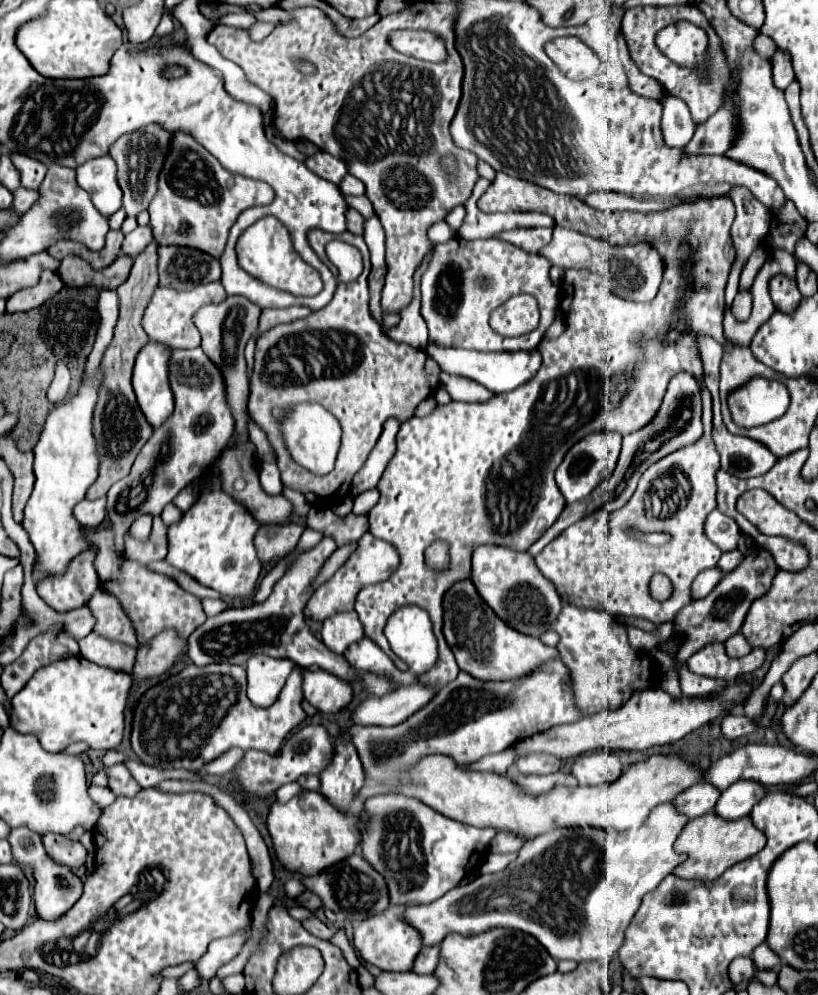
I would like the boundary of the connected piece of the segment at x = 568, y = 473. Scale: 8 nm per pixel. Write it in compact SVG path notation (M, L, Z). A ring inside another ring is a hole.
M605 431L591 433L569 449L569 453L565 455L563 463L557 467L557 473L555 473L557 485L559 485L567 505L587 497L609 473L613 473L613 469L617 465L619 451L621 451L621 435L619 433L605 433Z

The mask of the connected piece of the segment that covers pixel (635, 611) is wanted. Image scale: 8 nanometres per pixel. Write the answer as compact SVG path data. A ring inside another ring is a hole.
M703 385L701 397L705 427L705 437L701 441L693 443L691 447L683 447L651 465L641 477L639 487L629 499L627 507L621 507L621 511L617 509L607 515L601 515L601 511L597 511L583 517L581 521L567 527L535 557L539 571L549 581L553 581L565 603L585 609L603 609L607 613L645 617L651 623L665 623L671 621L671 617L675 617L681 607L693 601L689 593L697 573L717 565L721 549L709 541L703 525L707 515L715 509L715 471L719 469L719 457L713 449L711 437L712 397ZM655 479L669 481L673 491L671 497L677 497L677 511L669 517L647 517L643 499ZM629 531L667 531L673 533L673 541L663 547L651 547L633 539ZM655 573L667 575L673 583L673 595L667 601L655 601L649 595L649 581Z

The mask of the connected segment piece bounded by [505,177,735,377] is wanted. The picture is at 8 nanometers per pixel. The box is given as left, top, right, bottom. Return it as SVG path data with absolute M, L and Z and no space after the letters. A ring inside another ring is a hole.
M509 177L509 191L513 193L511 205L505 209L511 213L517 211L537 211L547 213L555 219L555 225L569 227L583 235L593 235L605 239L609 245L631 245L631 243L651 243L663 255L665 273L663 283L659 287L661 301L661 321L665 321L665 329L677 327L675 313L681 313L685 319L685 329L679 337L679 359L685 361L685 371L693 377L701 377L701 361L695 349L695 337L709 335L719 341L719 329L723 329L724 311L726 307L725 288L729 276L729 269L735 257L735 249L731 245L729 227L735 217L735 205L729 197L715 197L707 201L697 201L691 205L671 207L659 213L631 213L631 211L617 211L607 213L589 207L581 199L559 195L549 189L537 187L535 183ZM681 267L687 267L689 277L683 277ZM691 285L691 295L685 299L683 287Z

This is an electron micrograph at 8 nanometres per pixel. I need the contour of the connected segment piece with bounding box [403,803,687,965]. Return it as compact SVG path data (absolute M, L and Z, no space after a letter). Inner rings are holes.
M657 805L637 829L617 833L613 829L553 829L527 841L517 859L511 861L503 871L493 875L479 875L467 885L459 885L427 905L411 905L403 911L403 919L409 921L413 929L423 937L423 945L439 945L445 935L477 935L491 927L511 927L531 933L553 957L555 961L603 961L611 963L619 945L623 945L625 929L629 927L633 915L637 913L645 893L653 891L673 867L685 861L685 855L673 851L673 843L681 829L685 827L685 817L673 813L673 805Z

